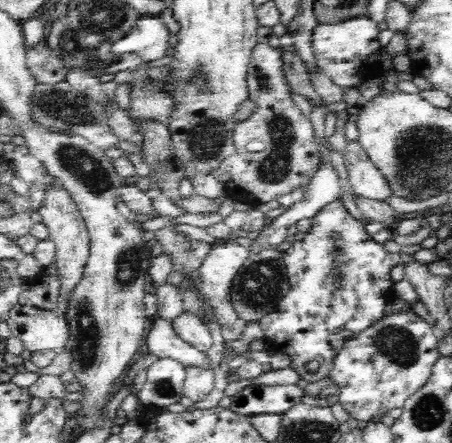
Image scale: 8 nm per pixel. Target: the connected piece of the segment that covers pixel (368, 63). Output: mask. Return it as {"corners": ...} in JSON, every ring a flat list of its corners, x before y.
{"corners":[[367,16,329,24,318,23,312,33,313,55,318,69,343,89,360,87,367,78,381,70,381,64,377,60,382,49,377,40,379,32,378,25]]}

